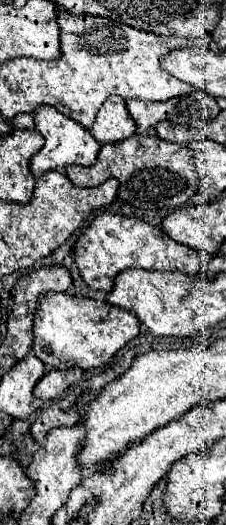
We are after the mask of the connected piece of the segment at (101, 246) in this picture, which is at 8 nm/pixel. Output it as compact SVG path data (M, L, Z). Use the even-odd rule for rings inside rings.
M113 213L95 215L93 221L83 231L83 235L75 241L73 251L75 251L75 265L87 287L105 293L113 289L115 277L125 269L139 267L149 271L181 271L192 276L199 275L203 271L199 253L191 251L191 247L167 239L167 235L161 235L161 231L153 235L153 225L141 219L113 215Z

